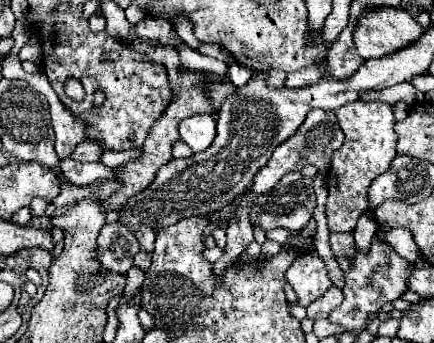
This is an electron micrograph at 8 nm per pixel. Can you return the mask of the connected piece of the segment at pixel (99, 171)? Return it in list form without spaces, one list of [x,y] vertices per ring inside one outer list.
[[[65,158],[59,162],[61,174],[65,180],[69,180],[75,186],[89,186],[95,180],[103,180],[103,178],[111,178],[115,174],[113,168],[103,166],[101,162],[91,162],[91,164],[81,164],[75,162],[73,158]]]

